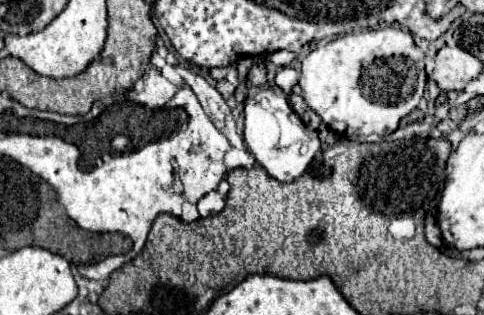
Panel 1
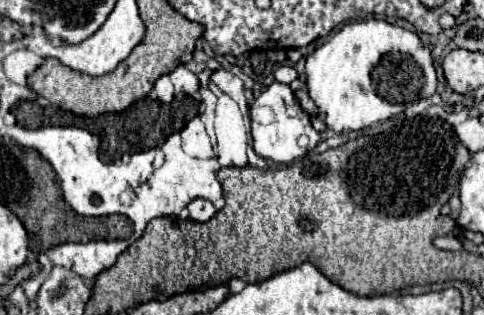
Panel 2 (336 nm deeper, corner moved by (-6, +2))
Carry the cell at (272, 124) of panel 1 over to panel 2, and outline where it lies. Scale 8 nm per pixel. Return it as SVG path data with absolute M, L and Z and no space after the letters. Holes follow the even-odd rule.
M272 82L250 106L250 118L252 118L254 152L278 164L290 164L292 160L302 158L308 150L312 150L322 140L320 134L312 128L310 116L302 110L288 84Z

